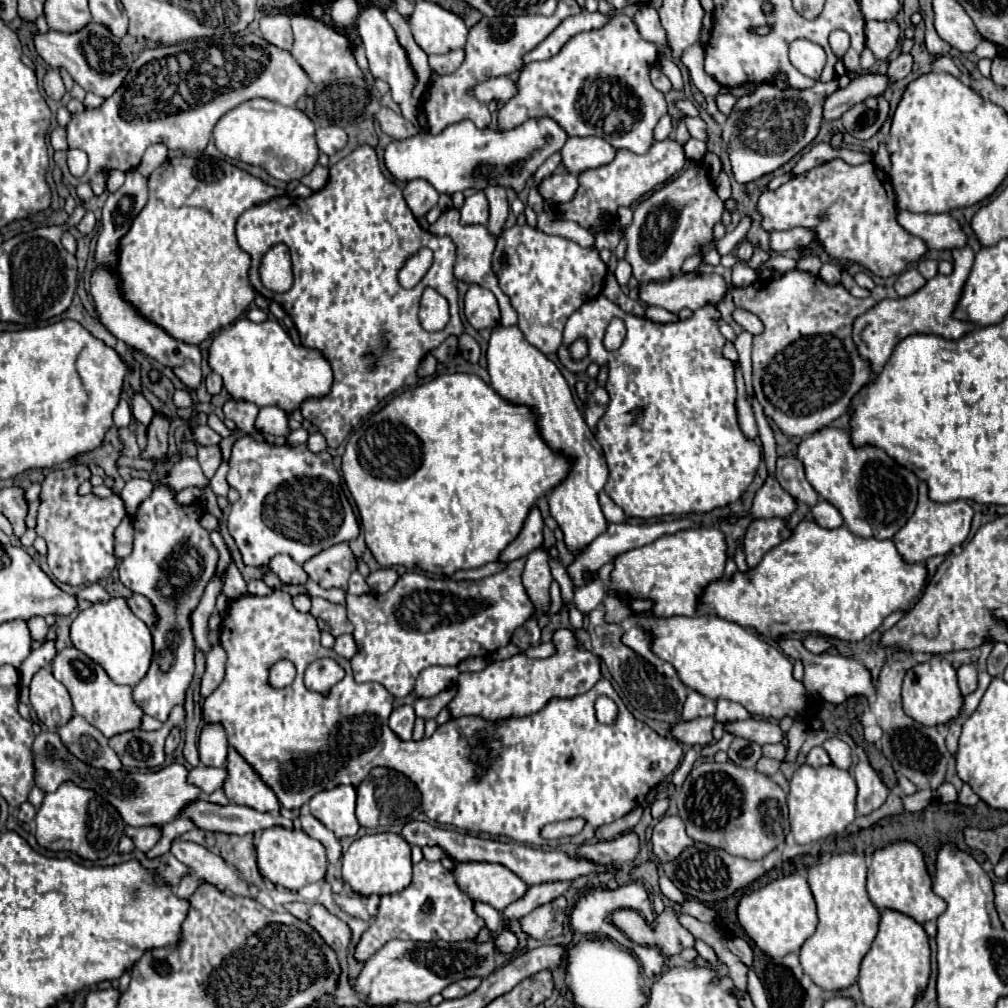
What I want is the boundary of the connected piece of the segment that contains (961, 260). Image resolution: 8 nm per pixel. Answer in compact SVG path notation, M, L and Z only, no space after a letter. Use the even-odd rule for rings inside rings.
M958 247L958 249L952 249L952 257L954 257L952 275L948 275L948 277L936 275L916 293L912 293L908 297L898 297L898 299L882 299L880 303L876 303L876 307L872 307L866 313L862 313L860 317L856 317L852 339L856 343L858 355L872 367L874 375L878 375L882 371L884 363L888 361L888 357L894 351L894 347L898 345L898 341L902 341L908 335L916 335L916 333L940 335L944 339L954 341L954 339L960 339L964 333L968 333L974 327L972 323L962 323L952 317L954 305L962 293L962 285L968 279L968 273L972 269L974 251L970 247Z

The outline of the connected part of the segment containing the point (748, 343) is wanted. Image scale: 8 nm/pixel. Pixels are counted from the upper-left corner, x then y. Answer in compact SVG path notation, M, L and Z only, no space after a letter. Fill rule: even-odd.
M742 333L738 335L736 343L734 343L738 357L740 357L740 367L742 367L742 377L746 383L746 391L748 391L748 399L752 399L754 391L752 391L752 361L750 361L750 351L752 351L752 335L750 333Z

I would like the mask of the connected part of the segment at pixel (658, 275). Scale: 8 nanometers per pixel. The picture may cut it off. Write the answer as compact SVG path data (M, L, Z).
M692 163L678 179L654 191L634 209L634 221L624 231L628 239L626 261L632 265L632 275L640 283L676 277L686 257L712 239L712 229L720 221L722 211L724 203L714 191L706 165Z

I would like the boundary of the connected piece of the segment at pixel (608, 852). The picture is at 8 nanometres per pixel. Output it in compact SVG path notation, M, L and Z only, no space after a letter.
M628 831L610 841L586 843L586 845L578 847L576 853L592 859L596 863L618 863L618 865L630 863L640 853L640 835L634 831Z

